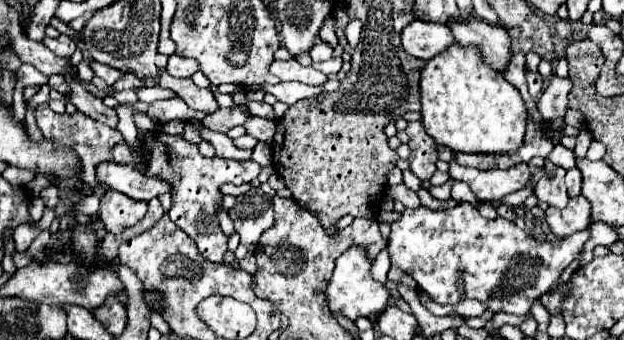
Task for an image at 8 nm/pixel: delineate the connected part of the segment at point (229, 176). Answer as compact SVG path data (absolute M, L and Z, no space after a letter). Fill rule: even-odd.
M146 133L146 137L140 141L138 159L126 143L116 145L116 149L112 149L112 155L114 155L116 163L122 163L122 165L130 163L136 167L144 167L146 173L172 181L172 185L174 185L172 187L172 207L168 211L170 219L196 241L198 251L202 253L204 259L224 265L224 253L228 251L228 247L226 247L228 235L222 233L218 219L216 219L216 207L222 203L222 193L218 191L218 187L224 183L242 185L242 183L250 183L252 179L256 179L262 169L256 161L252 161L252 159L230 161L230 159L222 159L222 157L206 159L198 153L196 145L184 141L180 135L170 137L164 133Z

